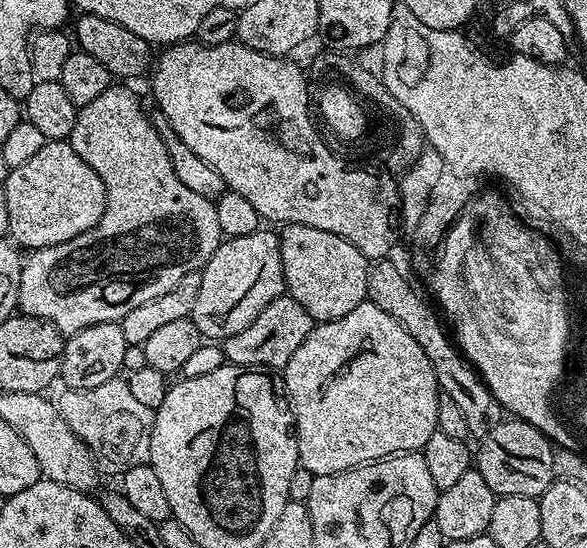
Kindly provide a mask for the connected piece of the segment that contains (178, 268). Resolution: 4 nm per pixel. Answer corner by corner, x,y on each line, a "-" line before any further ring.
118,87
106,89
101,91
101,95
97,95
97,99
93,99
93,103
80,105
78,110
77,123
73,125
69,140
73,151
77,151
77,155
81,155
81,159
85,159
85,163
89,163
89,167
93,167
93,171
97,171
97,175
101,175
101,183
105,183
105,195
107,196
105,211
98,223
89,231
77,235
77,239
57,243
57,247
34,250
23,262
21,291
19,292
19,309
26,316
53,323
64,335
76,333
85,327
93,327
97,323
122,322
123,317
129,315
129,311
133,311
133,307
138,307
148,299
157,299
157,295
165,295
165,291
173,291
173,287
177,287
177,283
181,283
181,279
185,279
185,275
200,272
213,255
213,251
217,251
219,242
224,240
221,227
217,227
215,202
189,191
189,187
185,187
185,183
181,183
181,179
177,179
177,171
173,171
169,151
165,151
165,143
161,143
161,135
157,135
148,110
146,108
143,110
142,103
129,90
118,89

